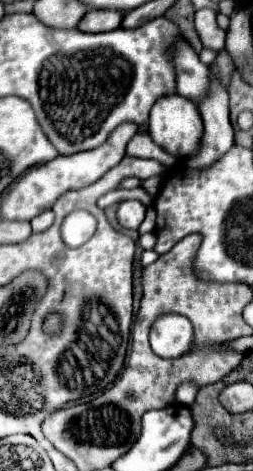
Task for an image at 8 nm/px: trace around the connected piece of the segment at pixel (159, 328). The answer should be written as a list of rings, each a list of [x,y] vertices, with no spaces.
[[[179,313],[159,315],[151,327],[151,347],[159,357],[175,359],[181,357],[193,339],[191,321]]]

